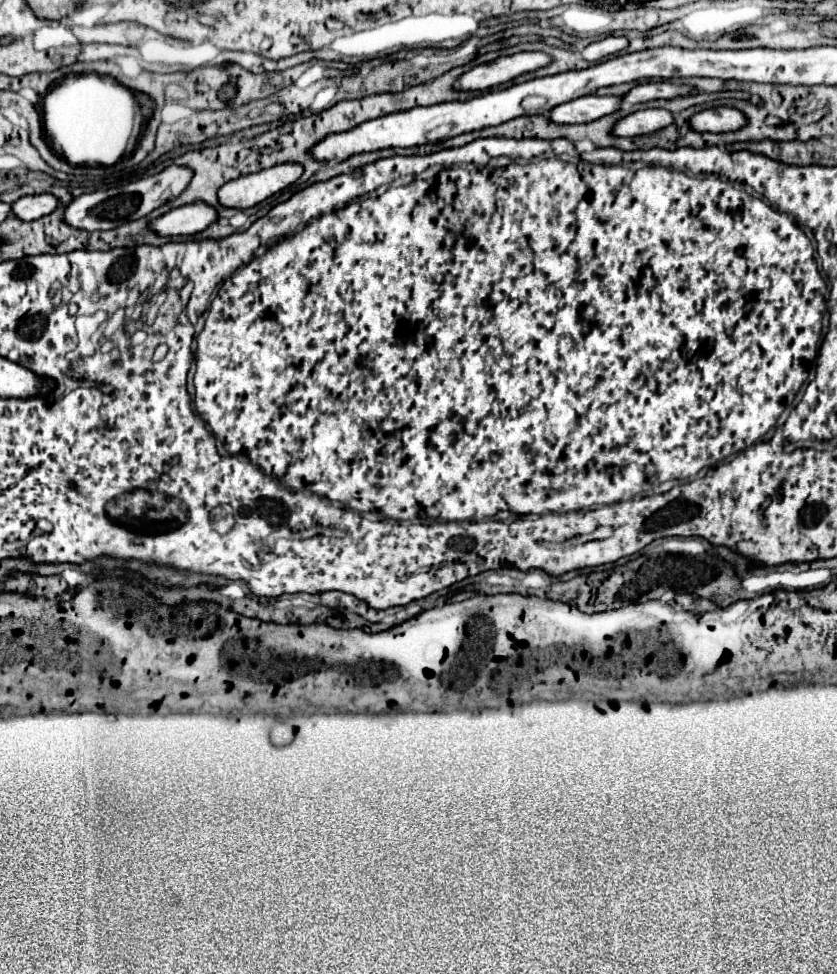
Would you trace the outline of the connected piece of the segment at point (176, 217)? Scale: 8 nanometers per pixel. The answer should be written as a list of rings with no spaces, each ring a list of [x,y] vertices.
[[[184,205],[152,219],[148,223],[148,229],[160,237],[194,235],[198,231],[204,231],[212,221],[216,221],[216,211],[208,209],[208,205]]]

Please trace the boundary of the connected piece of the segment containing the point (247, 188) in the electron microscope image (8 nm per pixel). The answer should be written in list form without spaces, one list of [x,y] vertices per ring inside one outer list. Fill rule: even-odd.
[[[280,163],[258,173],[242,175],[238,179],[224,183],[218,189],[218,203],[222,207],[234,209],[254,207],[270,195],[278,193],[280,189],[292,185],[302,173],[304,167],[300,163]]]

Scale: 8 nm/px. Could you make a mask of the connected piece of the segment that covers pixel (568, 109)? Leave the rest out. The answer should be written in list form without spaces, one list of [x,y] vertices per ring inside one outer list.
[[[588,95],[580,97],[580,101],[568,101],[568,105],[558,105],[552,109],[552,121],[562,123],[562,125],[572,125],[572,123],[590,123],[596,121],[604,115],[610,115],[618,111],[622,105],[622,97],[618,95]]]

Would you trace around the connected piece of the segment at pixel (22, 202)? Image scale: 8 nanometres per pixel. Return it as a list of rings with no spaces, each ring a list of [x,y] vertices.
[[[40,193],[40,195],[30,195],[30,197],[22,197],[12,205],[12,213],[16,217],[20,217],[22,221],[34,221],[40,219],[44,215],[50,215],[52,211],[56,211],[56,207],[60,205],[56,195],[50,193]]]

